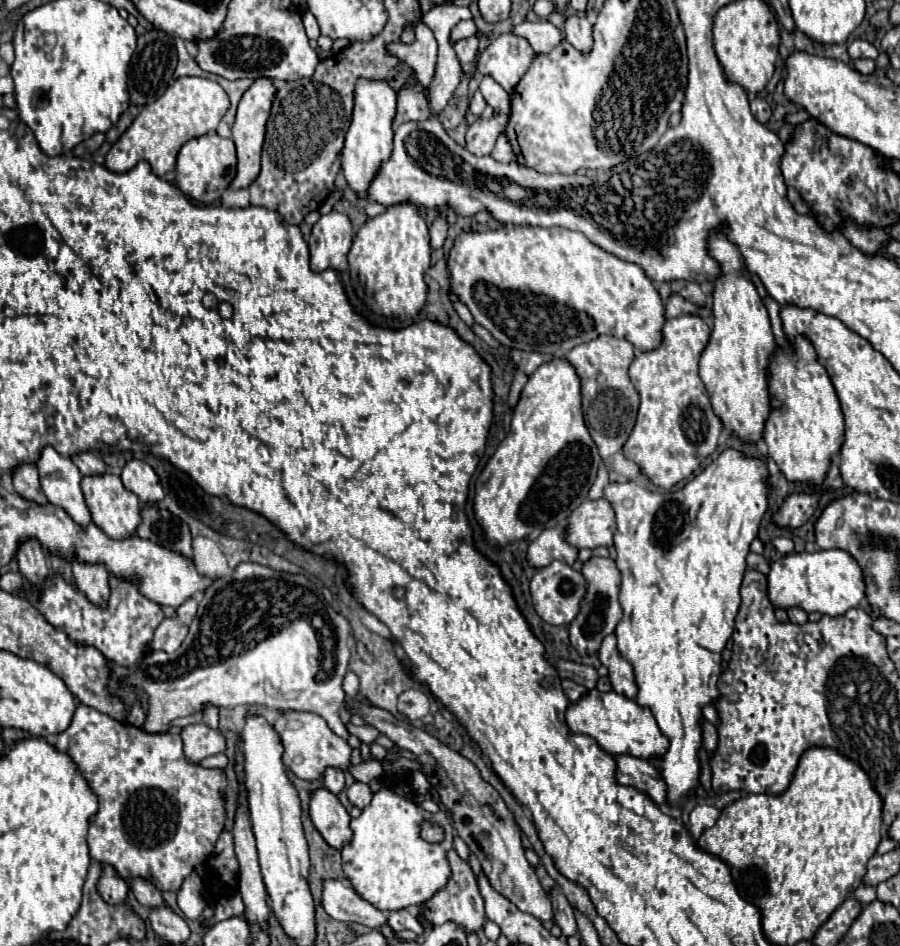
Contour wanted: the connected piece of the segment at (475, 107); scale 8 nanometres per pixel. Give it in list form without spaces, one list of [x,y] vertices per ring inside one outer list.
[[[479,90],[473,94],[473,98],[469,102],[469,110],[471,110],[473,116],[481,116],[481,112],[485,110],[485,98],[483,98],[483,94]]]

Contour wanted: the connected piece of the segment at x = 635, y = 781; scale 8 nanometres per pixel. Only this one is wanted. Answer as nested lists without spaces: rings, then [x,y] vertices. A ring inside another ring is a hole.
[[[629,754],[615,756],[617,770],[615,770],[615,780],[623,786],[633,786],[641,792],[645,792],[653,802],[665,804],[665,782],[661,780],[661,774],[649,760],[645,758],[635,758]]]

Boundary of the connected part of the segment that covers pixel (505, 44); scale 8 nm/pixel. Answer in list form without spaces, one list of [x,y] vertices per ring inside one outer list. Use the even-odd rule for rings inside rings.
[[[501,34],[479,54],[477,72],[493,76],[507,92],[517,86],[517,80],[525,74],[525,68],[533,62],[535,52],[531,44],[517,34]]]

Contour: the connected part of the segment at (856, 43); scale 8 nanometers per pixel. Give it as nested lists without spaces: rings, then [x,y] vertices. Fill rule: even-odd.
[[[853,40],[851,44],[849,44],[849,56],[853,58],[853,60],[857,60],[857,58],[877,58],[879,56],[879,52],[877,52],[877,48],[873,46],[873,44],[869,44],[867,40]]]

